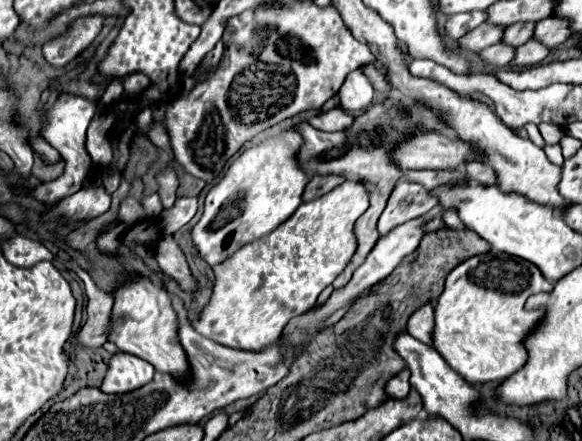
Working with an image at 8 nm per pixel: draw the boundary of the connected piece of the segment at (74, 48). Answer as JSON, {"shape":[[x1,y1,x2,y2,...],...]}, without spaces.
{"shape":[[98,16,76,20,68,34,44,44,42,48,44,58,52,66,62,68,68,62,72,62,80,52,84,52,94,42,94,38,100,34,100,30,102,30,102,18]]}

